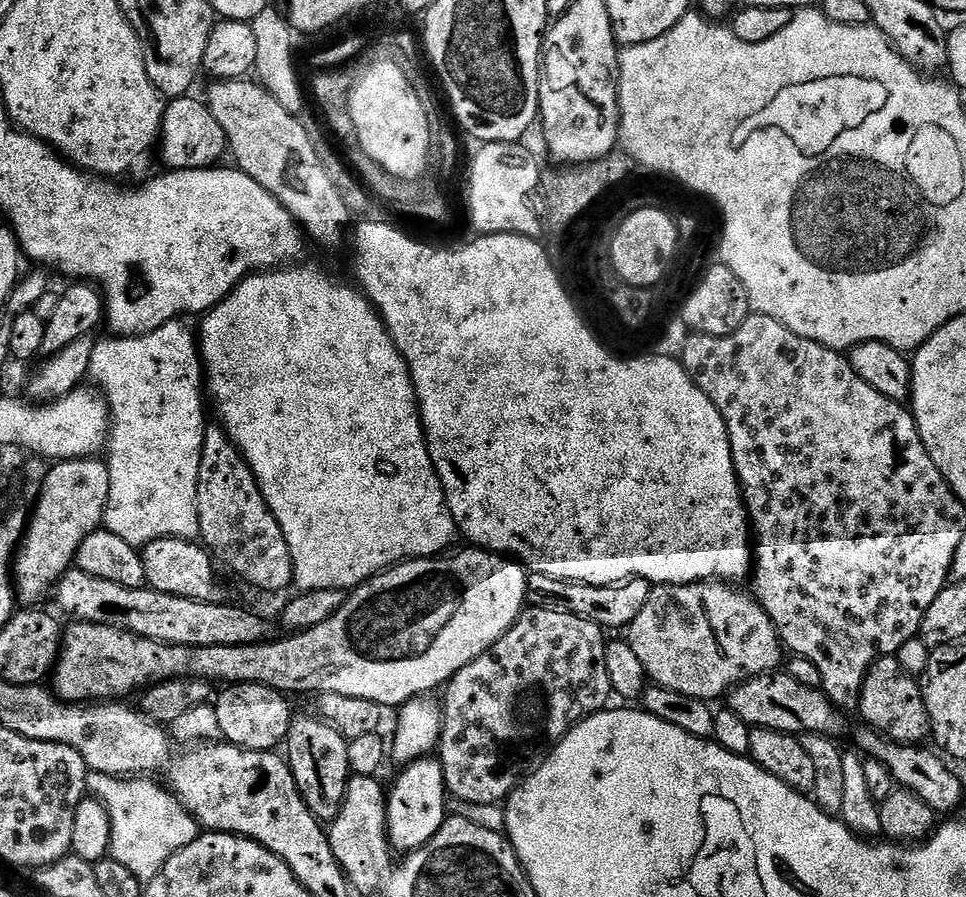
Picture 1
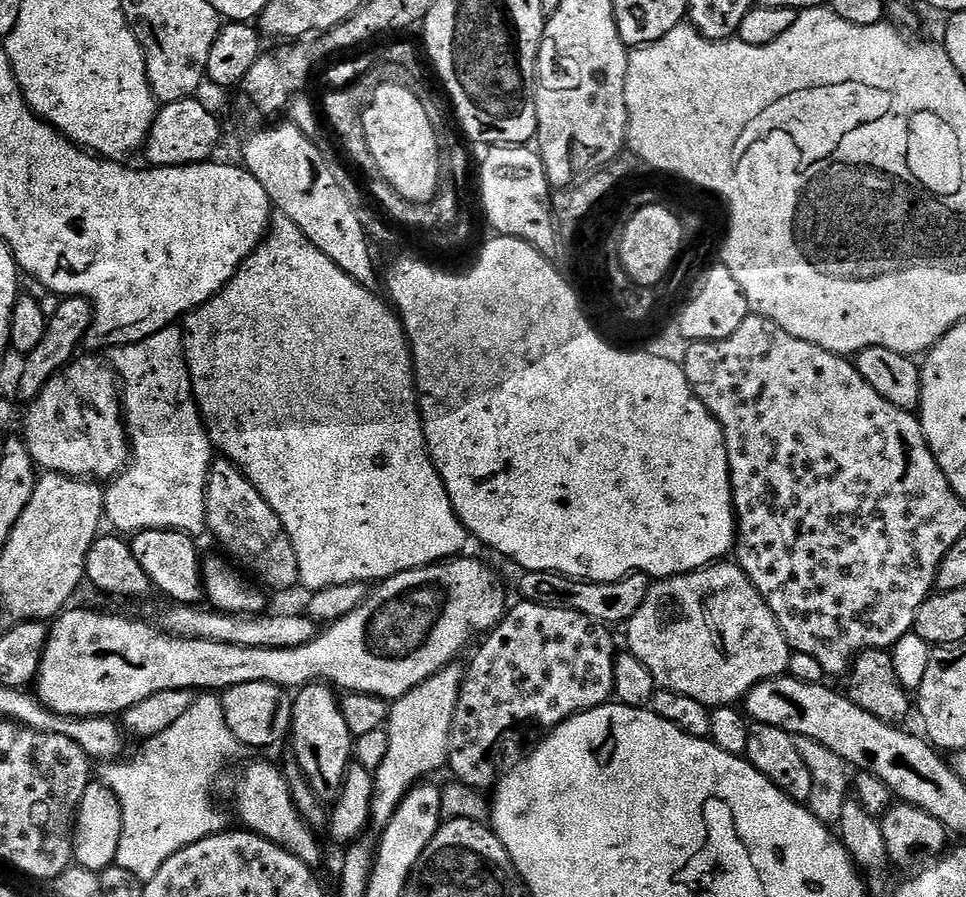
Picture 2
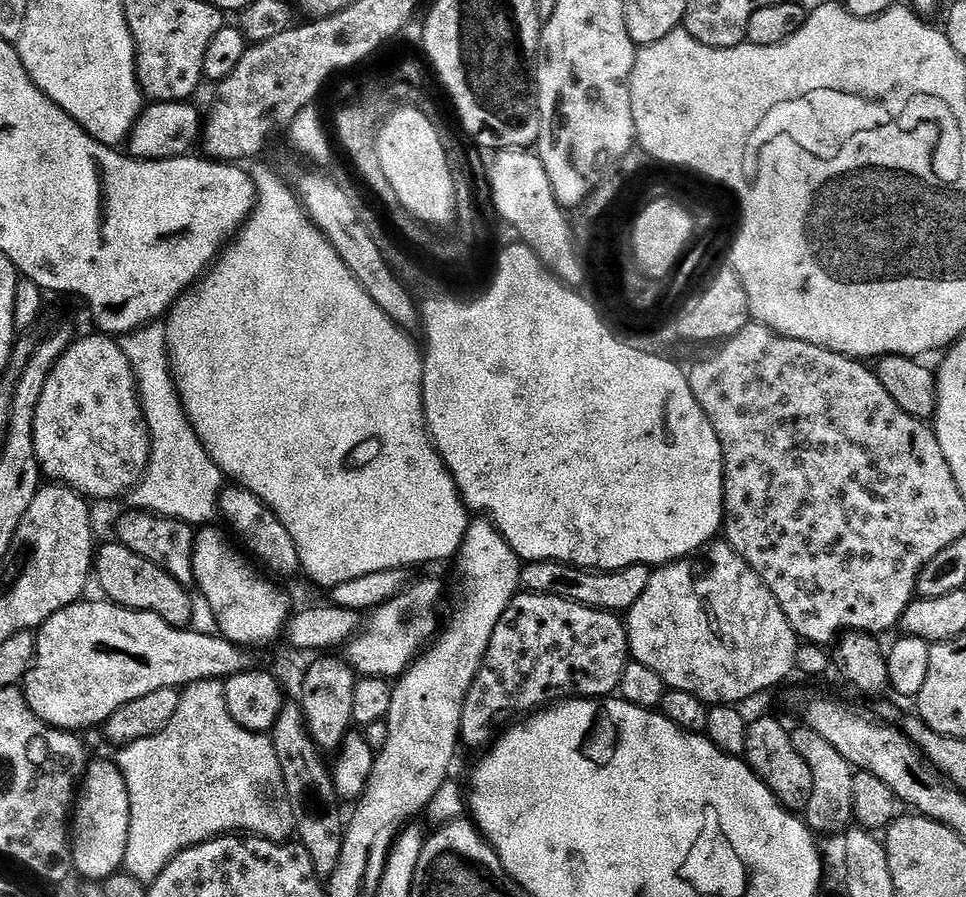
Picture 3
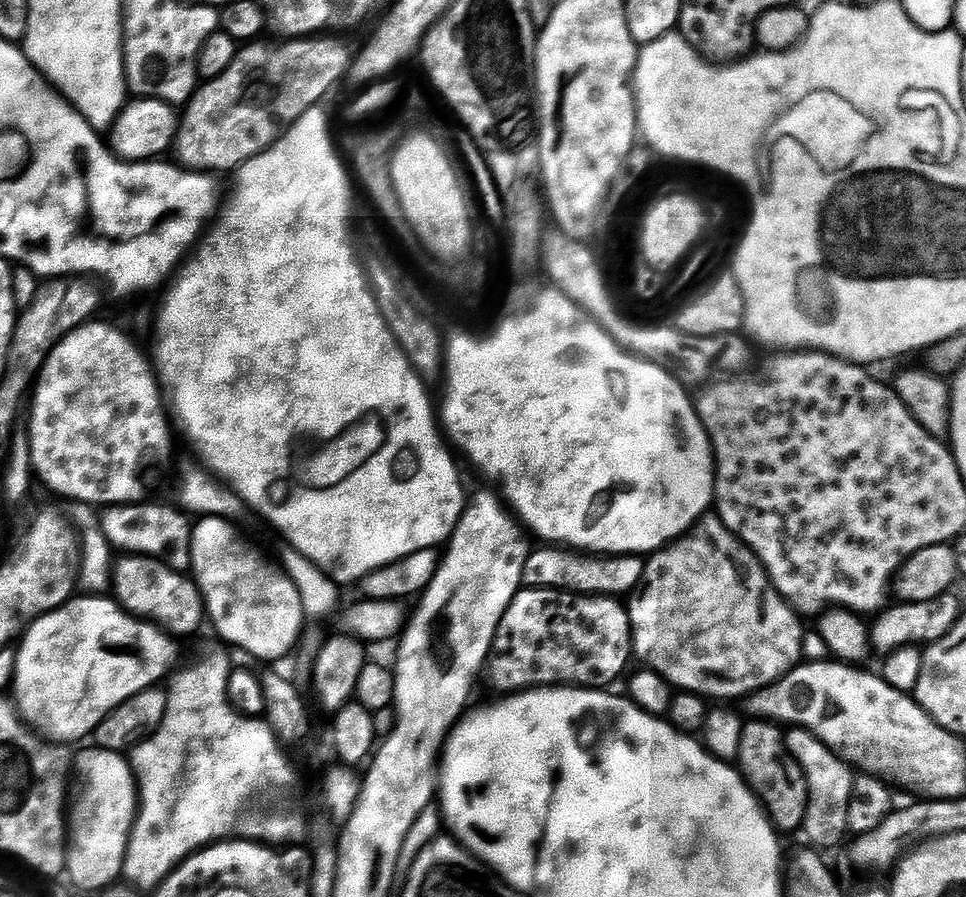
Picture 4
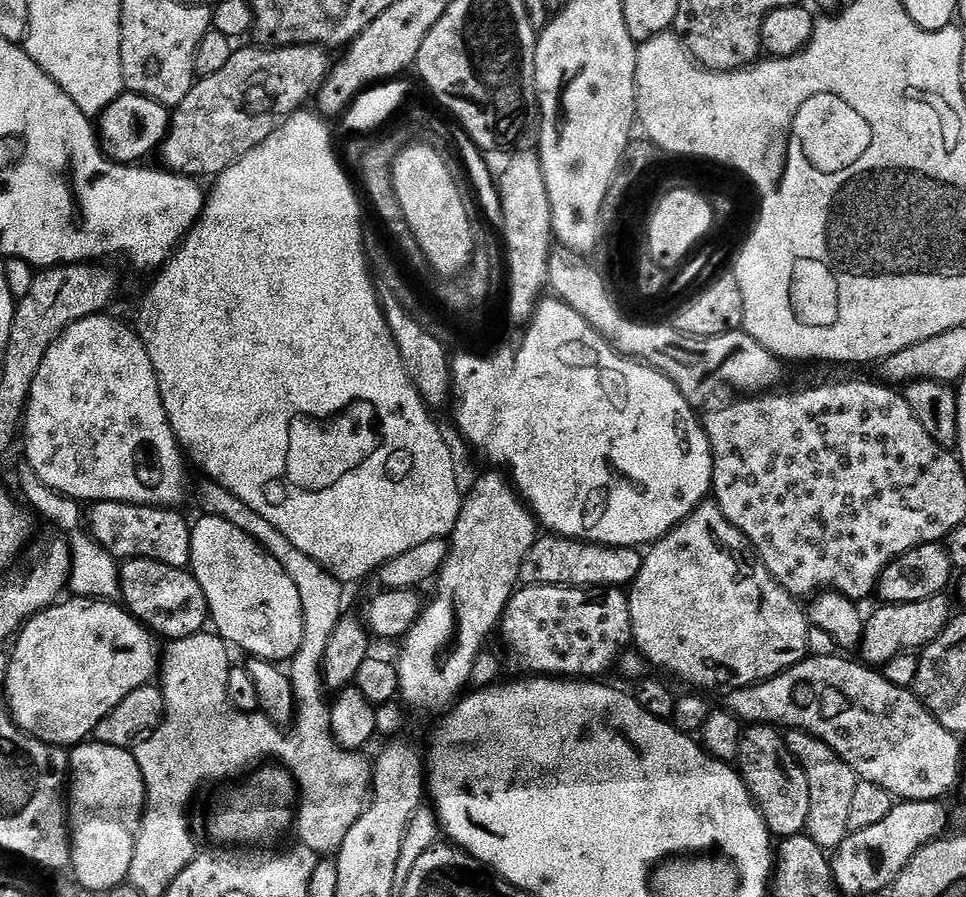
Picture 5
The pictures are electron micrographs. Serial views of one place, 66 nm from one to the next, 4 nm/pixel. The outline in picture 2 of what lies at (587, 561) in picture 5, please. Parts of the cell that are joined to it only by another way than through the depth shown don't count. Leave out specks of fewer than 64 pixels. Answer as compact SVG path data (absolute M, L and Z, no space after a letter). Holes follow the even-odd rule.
M524 572L520 580L520 596L526 600L538 600L549 604L559 604L561 608L578 610L590 618L600 621L601 624L609 626L623 625L631 620L634 614L646 602L646 594L652 589L653 581L645 572L634 572L631 576L624 576L621 580L614 582L598 582L597 580L576 580L573 576L563 576L557 572Z

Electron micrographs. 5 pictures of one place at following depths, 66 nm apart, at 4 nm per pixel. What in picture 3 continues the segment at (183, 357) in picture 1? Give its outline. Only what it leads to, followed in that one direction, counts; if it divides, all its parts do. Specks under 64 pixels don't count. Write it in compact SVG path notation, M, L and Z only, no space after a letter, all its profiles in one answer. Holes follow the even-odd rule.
M153 322L137 332L129 332L123 337L122 347L136 375L136 391L144 420L148 423L148 438L152 441L148 468L130 493L131 507L142 512L153 512L155 516L181 520L183 524L211 525L220 511L222 473L202 446L184 412L176 379L172 376L172 360L168 357L167 327Z

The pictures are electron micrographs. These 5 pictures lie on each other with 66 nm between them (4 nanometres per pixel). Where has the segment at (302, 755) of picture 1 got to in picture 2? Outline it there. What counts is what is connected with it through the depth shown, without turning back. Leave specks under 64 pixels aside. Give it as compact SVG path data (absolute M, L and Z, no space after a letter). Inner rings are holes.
M316 681L305 684L295 693L290 738L293 738L293 757L316 796L325 802L333 801L339 795L340 785L353 761L355 739L341 712L339 695L330 684Z

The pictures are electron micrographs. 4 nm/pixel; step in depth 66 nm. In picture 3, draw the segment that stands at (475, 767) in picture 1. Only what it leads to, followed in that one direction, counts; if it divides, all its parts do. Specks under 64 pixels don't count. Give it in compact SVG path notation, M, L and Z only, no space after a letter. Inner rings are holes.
M521 591L498 619L482 666L468 691L462 710L460 739L463 747L484 750L497 739L495 724L515 712L532 714L569 698L608 698L620 687L624 668L630 662L628 630L617 613L603 612L566 598Z

